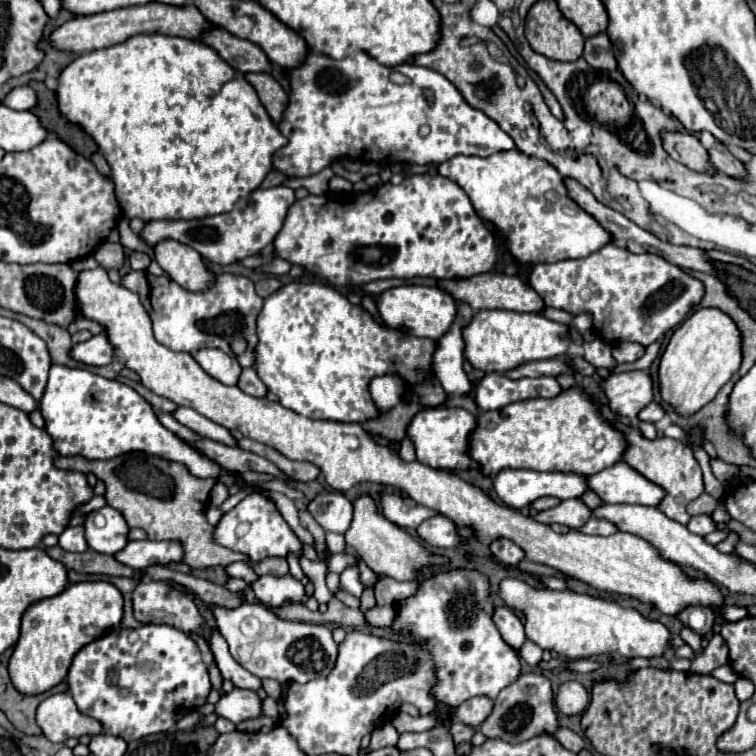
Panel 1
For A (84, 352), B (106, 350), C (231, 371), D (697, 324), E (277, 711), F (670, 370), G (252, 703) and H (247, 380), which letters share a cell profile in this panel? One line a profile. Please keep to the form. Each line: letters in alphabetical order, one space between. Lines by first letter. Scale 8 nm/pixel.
A B
C
D F
E
G
H

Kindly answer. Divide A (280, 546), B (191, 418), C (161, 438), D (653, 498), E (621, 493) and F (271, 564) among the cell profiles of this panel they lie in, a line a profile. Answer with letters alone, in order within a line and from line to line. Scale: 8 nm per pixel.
A
B
C
D E
F

